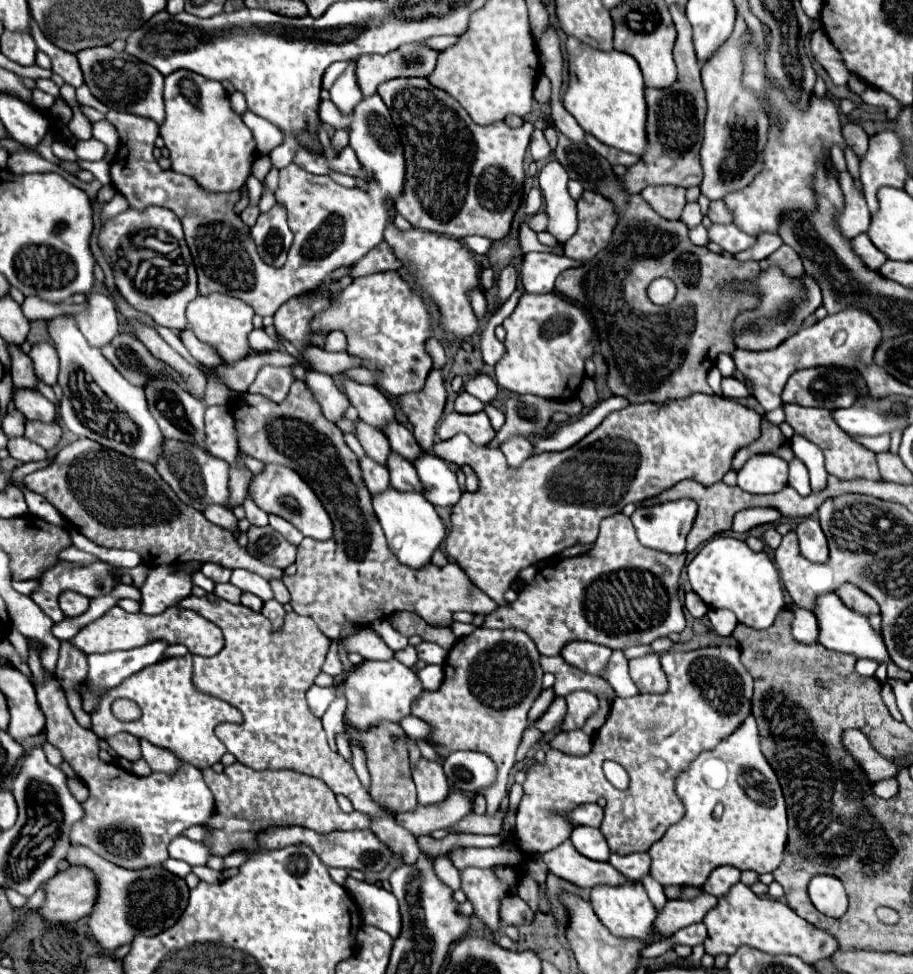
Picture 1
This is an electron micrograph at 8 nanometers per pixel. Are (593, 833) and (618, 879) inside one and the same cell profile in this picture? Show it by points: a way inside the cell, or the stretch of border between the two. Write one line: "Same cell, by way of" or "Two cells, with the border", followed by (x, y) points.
Two cells, with the border (569, 838), (573, 843), (574, 849), (580, 855), (585, 856), (585, 858), (588, 858), (589, 860), (595, 860), (595, 862), (608, 862)

